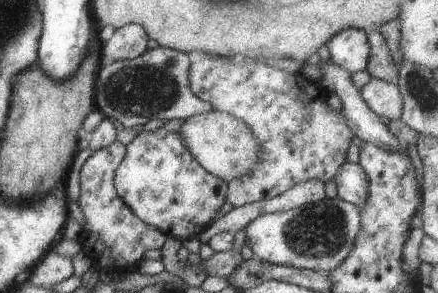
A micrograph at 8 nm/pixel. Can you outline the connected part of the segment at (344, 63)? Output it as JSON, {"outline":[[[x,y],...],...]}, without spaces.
{"outline":[[[350,28],[333,35],[323,50],[331,64],[341,67],[349,74],[366,70],[369,51],[364,31]]]}

